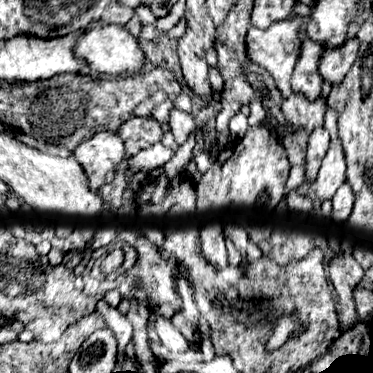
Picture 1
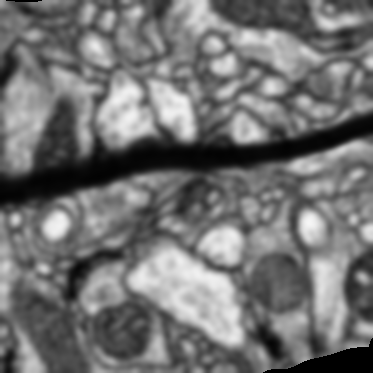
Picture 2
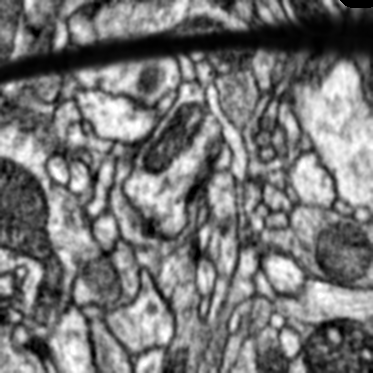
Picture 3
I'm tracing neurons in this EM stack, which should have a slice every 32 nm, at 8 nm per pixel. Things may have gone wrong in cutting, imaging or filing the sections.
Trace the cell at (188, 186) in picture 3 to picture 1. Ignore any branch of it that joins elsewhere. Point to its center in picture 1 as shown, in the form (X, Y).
(239, 189)

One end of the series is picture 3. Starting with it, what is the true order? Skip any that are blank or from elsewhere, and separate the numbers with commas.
3, 2, 1

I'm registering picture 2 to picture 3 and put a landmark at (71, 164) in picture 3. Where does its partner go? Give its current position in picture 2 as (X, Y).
(210, 58)

